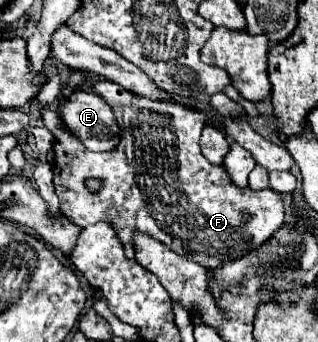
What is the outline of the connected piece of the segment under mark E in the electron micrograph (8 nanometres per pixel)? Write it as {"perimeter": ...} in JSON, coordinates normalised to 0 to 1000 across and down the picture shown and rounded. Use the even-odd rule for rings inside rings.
{"perimeter":[[[236,269],[192,316],[211,380],[286,444],[343,444],[374,421],[374,363],[349,310],[305,275]]]}

